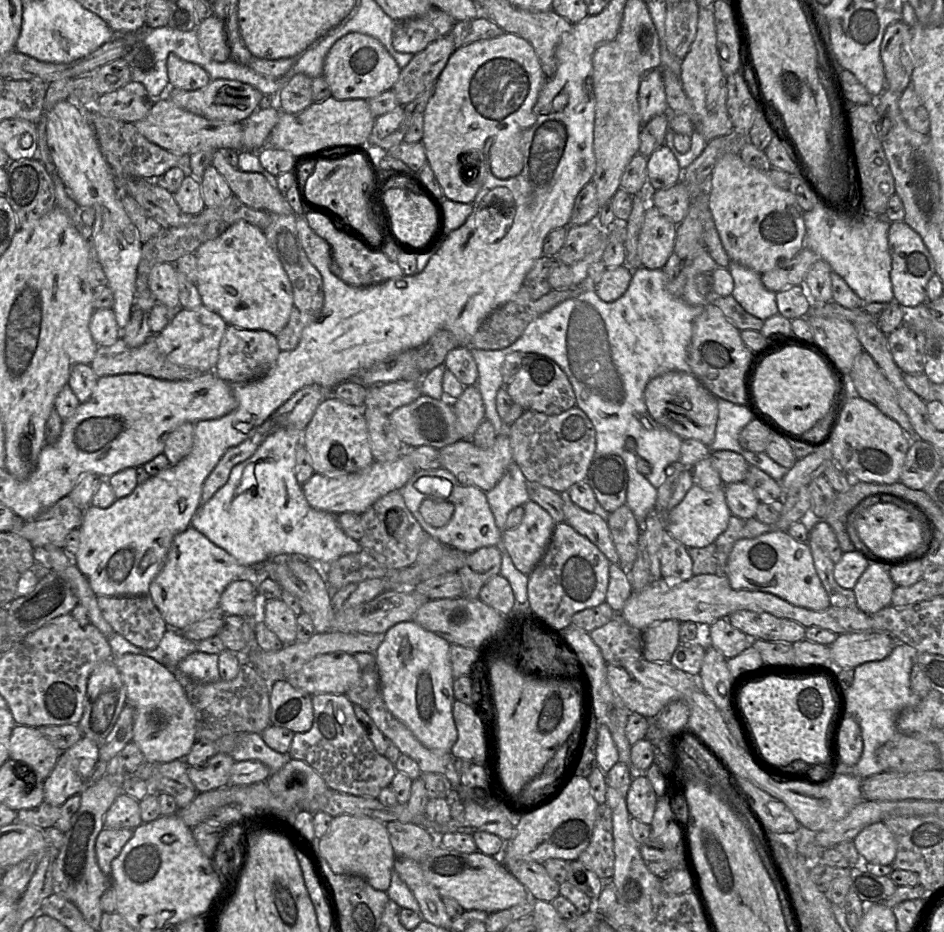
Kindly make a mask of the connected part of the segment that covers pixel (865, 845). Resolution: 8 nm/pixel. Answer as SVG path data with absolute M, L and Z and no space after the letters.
M883 822L865 827L853 840L862 862L892 865L897 842L894 835Z

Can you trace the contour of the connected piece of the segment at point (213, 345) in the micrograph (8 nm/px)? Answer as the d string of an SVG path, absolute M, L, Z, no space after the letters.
M201 305L195 309L178 308L171 322L158 334L152 335L158 350L170 362L193 368L200 373L212 372L219 357L219 347L228 324L215 311Z

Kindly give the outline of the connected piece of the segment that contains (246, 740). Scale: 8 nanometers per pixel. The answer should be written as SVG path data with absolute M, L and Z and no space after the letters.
M238 733L241 741L230 753L235 761L258 760L265 764L272 773L279 771L291 758L288 753L281 754L271 749L257 733Z

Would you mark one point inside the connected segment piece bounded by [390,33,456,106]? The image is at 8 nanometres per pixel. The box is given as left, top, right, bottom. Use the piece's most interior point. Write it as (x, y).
(423, 70)

